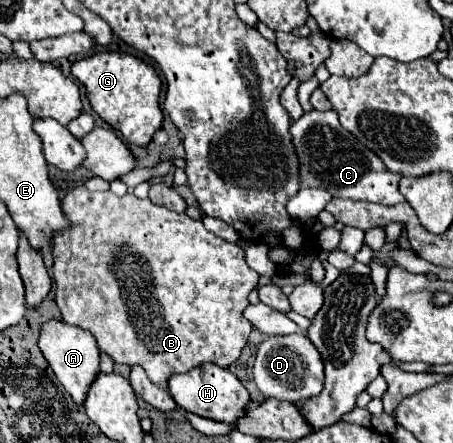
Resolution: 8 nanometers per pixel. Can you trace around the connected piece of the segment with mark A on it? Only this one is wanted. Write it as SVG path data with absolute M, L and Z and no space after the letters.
M53 319L53 321L45 323L41 329L39 349L43 351L49 367L53 369L55 377L61 381L65 391L73 397L73 401L79 407L83 407L85 395L89 391L89 383L93 383L93 377L97 377L97 373L101 373L99 371L99 349L97 349L93 335L79 327L71 327L63 321Z

